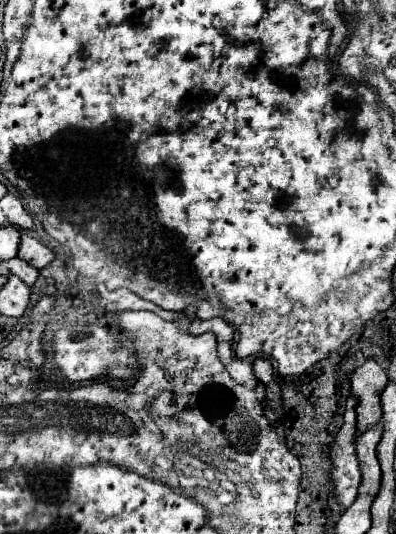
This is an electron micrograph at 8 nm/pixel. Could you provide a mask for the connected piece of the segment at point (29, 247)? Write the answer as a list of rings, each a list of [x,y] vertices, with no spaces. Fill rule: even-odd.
[[[22,235],[18,257],[24,259],[26,263],[34,265],[36,269],[42,269],[54,259],[54,253],[48,247],[44,247],[38,239],[34,239],[30,235]]]

